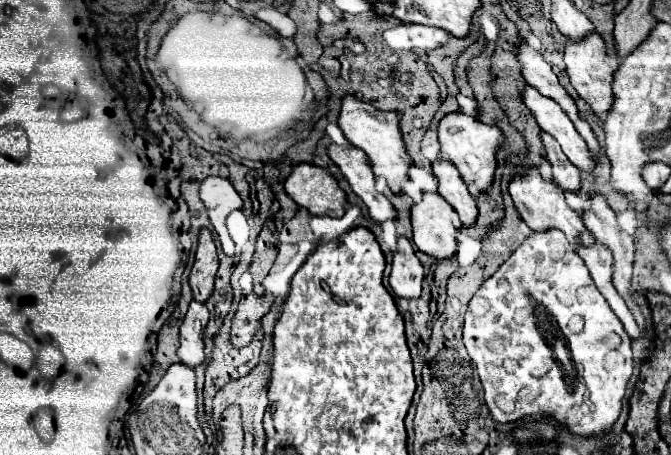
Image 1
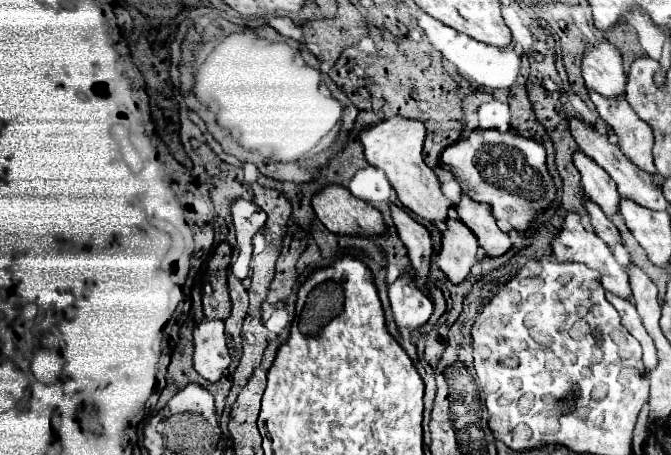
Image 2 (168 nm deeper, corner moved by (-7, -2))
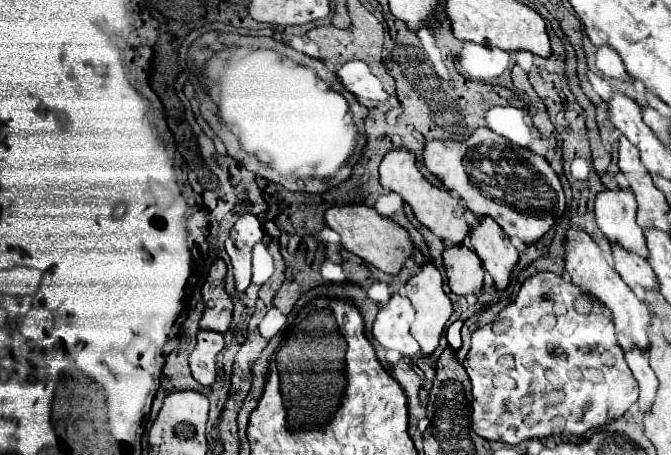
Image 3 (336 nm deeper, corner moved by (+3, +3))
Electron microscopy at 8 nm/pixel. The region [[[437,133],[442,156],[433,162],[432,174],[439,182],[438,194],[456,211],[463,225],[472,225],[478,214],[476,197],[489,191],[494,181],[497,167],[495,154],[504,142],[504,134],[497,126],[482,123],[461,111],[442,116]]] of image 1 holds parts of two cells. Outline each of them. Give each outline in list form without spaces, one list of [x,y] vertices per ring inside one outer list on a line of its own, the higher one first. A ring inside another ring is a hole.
[[[453,111],[440,118],[437,133],[442,157],[447,157],[458,168],[459,174],[463,177],[473,197],[489,191],[497,167],[495,154],[498,147],[504,142],[502,130],[495,125],[482,123],[476,120],[476,117],[471,117],[461,111]]]
[[[442,156],[433,162],[432,167],[432,174],[439,182],[438,194],[456,211],[463,225],[475,223],[478,214],[476,197],[469,192],[458,168]]]

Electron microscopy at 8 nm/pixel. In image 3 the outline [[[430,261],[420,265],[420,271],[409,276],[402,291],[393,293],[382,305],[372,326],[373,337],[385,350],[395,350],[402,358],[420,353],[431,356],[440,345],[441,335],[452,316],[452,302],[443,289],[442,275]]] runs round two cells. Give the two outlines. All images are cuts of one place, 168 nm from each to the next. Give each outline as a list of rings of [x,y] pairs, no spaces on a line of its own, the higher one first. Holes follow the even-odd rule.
[[[424,261],[420,265],[420,271],[409,276],[407,283],[402,288],[403,294],[412,301],[413,310],[415,310],[416,319],[412,322],[411,332],[419,343],[420,354],[422,356],[431,356],[440,345],[441,335],[452,316],[452,302],[443,289],[442,275],[430,261]]]
[[[402,291],[393,293],[387,303],[382,305],[372,326],[373,337],[385,350],[395,350],[402,358],[412,358],[420,352],[419,343],[412,336],[411,327],[416,319],[412,301]]]

